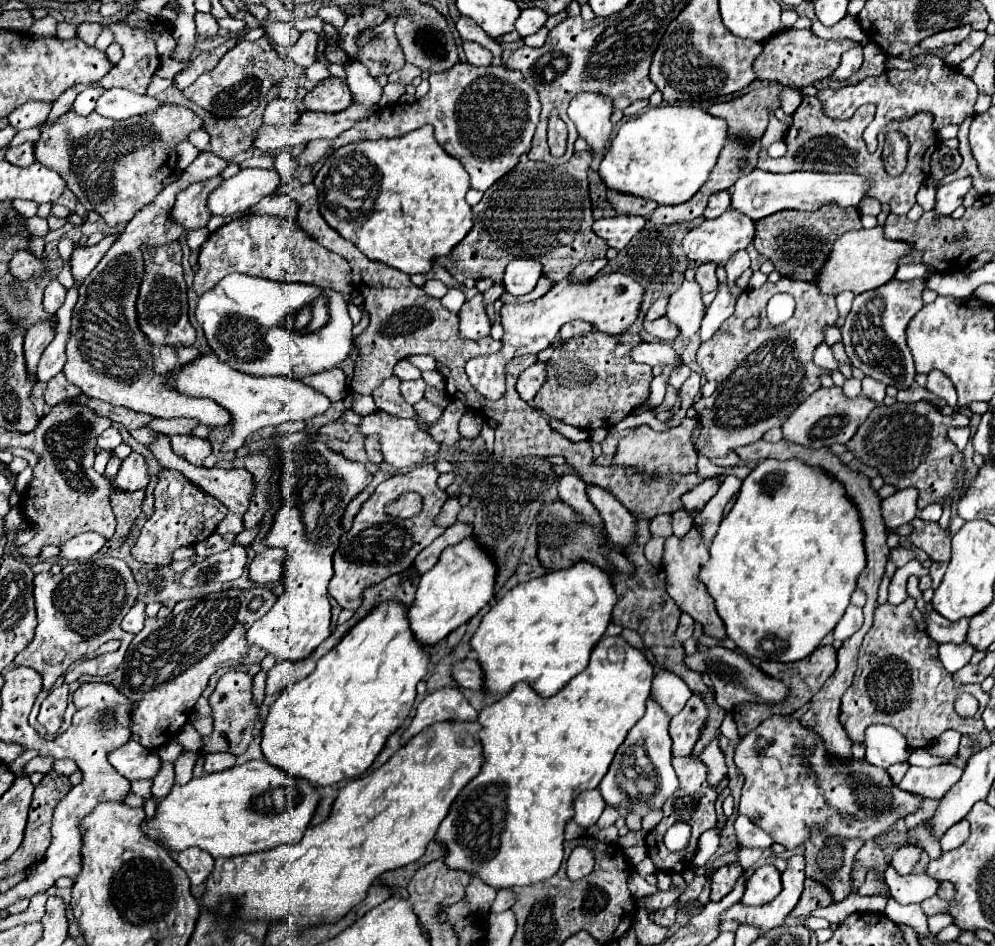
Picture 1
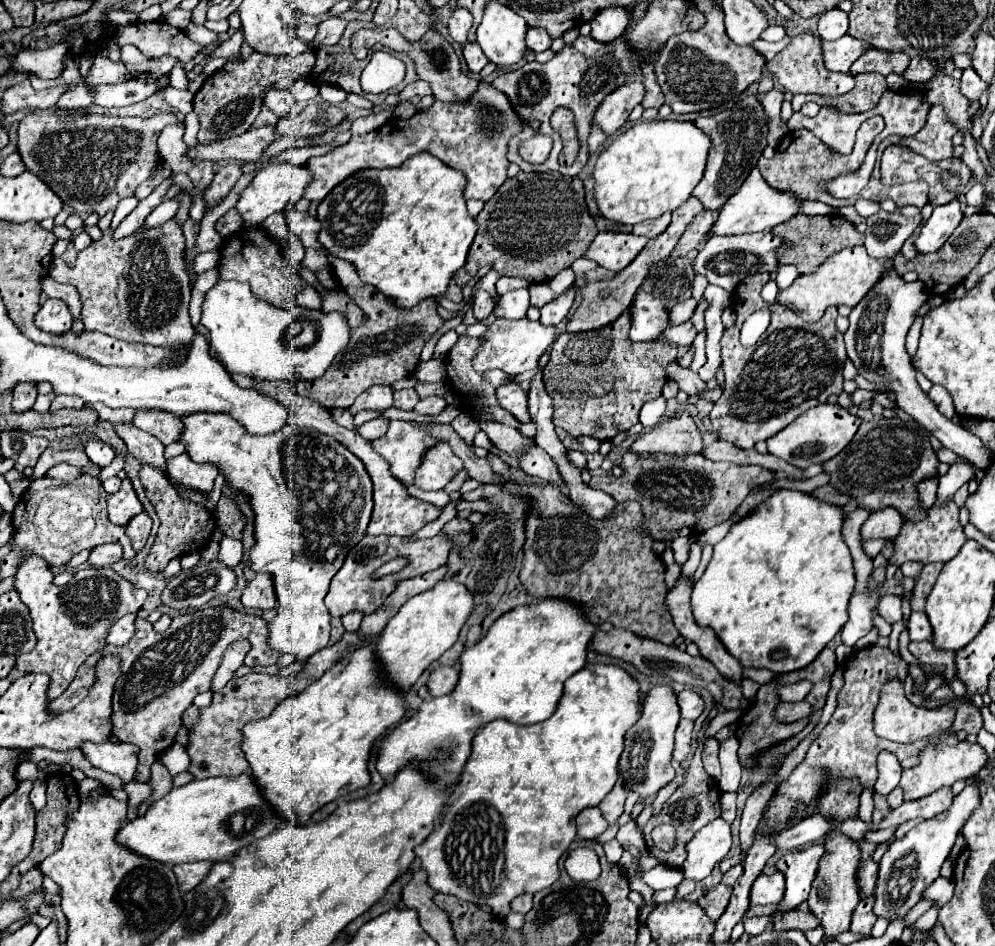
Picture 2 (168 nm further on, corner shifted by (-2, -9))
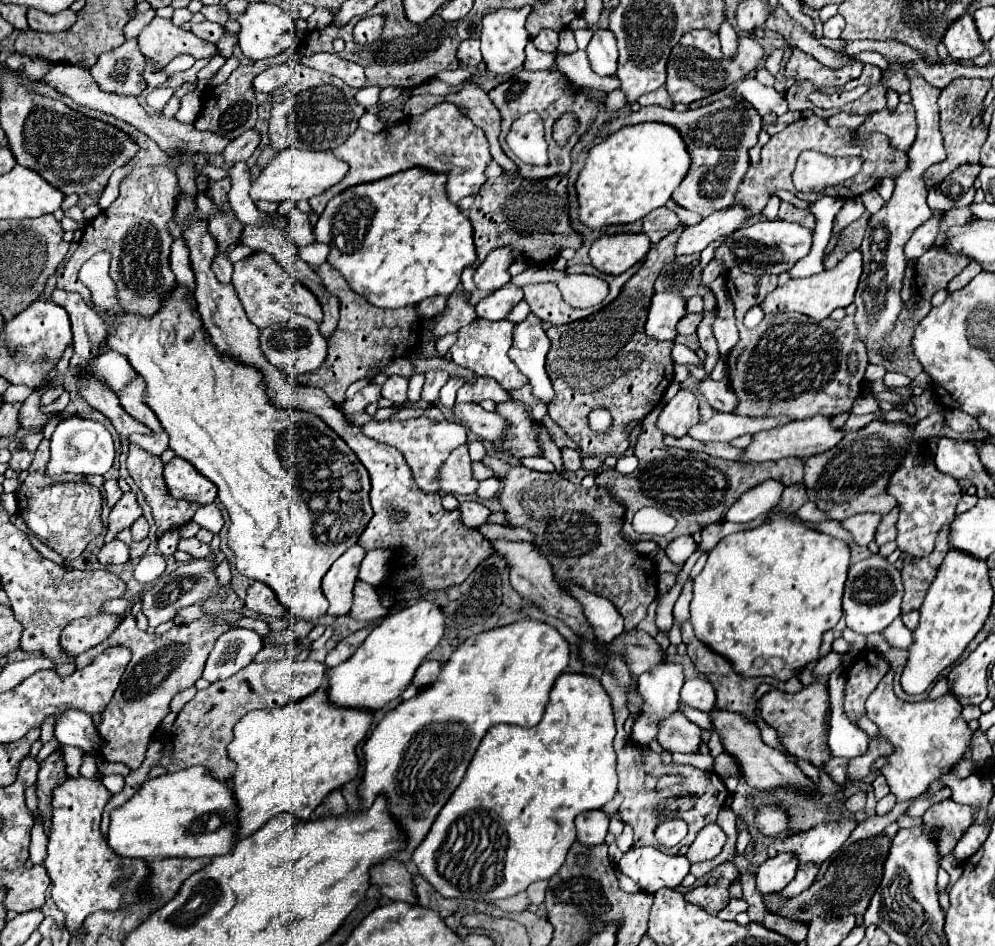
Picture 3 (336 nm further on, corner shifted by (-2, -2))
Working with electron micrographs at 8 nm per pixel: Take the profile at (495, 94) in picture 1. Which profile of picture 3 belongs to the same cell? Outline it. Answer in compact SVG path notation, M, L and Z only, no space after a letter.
M439 103L425 111L423 115L403 119L401 123L387 127L385 131L373 135L365 129L357 129L341 147L337 147L333 153L341 157L343 161L349 161L349 173L345 179L329 189L329 193L317 195L309 199L309 205L317 215L323 213L327 201L331 197L337 197L345 189L359 185L359 183L373 183L383 177L395 175L399 171L407 171L413 167L421 167L435 173L447 175L447 197L451 203L457 203L459 199L467 195L477 195L481 185L485 183L485 165L491 161L489 145L485 139L485 133L481 133L479 127L475 127L469 117L461 115L459 109L455 109L453 103Z

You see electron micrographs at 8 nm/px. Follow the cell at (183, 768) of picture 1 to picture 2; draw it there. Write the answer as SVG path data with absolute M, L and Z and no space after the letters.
M175 742L169 750L165 750L165 752L161 754L161 762L169 768L169 772L171 772L173 776L177 776L177 774L181 774L181 772L187 772L189 766L191 766L191 758L189 758L187 750L185 750L181 744L177 744L177 742Z

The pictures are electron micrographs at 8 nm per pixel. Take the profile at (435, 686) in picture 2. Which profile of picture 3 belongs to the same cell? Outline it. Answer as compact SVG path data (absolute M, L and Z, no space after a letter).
M423 661L421 667L417 669L417 673L415 673L415 677L413 677L411 683L417 689L423 689L423 687L431 685L437 679L439 671L441 671L441 663L437 663L437 661Z

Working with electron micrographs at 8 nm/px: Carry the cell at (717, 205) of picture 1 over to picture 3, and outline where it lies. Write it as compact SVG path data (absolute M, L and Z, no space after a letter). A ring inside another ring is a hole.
M681 229L653 245L643 265L623 285L619 297L605 309L547 331L551 349L547 353L545 369L555 389L555 397L549 403L549 415L579 445L579 449L591 457L623 455L629 449L629 431L625 427L633 421L639 423L647 413L651 413L671 385L674 343L661 343L647 337L645 321L655 293L653 283L659 277L659 271L675 259L673 243L677 243L679 235ZM589 407L605 407L611 411L613 423L607 431L591 431L587 421Z

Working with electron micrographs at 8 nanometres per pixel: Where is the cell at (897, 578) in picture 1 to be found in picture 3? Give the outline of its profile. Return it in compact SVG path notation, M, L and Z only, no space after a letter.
M897 617L897 621L893 621L883 633L885 641L891 645L891 647L897 647L897 649L907 649L911 645L911 631L903 625L901 617Z

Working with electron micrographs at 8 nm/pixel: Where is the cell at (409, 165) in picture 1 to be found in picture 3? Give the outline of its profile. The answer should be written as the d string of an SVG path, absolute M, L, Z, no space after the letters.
M409 169L409 173L397 173L373 185L347 189L329 201L313 231L319 243L331 247L327 261L343 275L347 285L371 305L383 309L417 305L433 295L449 297L461 283L463 269L477 259L469 219L445 197L445 173L425 173L425 169Z

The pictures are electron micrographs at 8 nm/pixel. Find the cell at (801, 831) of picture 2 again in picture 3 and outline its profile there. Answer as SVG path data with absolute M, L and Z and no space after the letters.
M945 799L937 805L933 805L925 815L923 815L923 827L925 831L933 833L939 849L939 859L953 855L957 841L961 835L973 825L977 809L969 805L959 805L951 799Z

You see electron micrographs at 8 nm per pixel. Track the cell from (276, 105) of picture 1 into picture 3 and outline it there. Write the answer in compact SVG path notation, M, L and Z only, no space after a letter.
M281 63L281 65L273 65L267 71L263 71L261 75L257 75L253 85L255 85L257 91L263 91L263 93L269 95L277 87L285 85L289 79L291 79L291 65L289 63Z

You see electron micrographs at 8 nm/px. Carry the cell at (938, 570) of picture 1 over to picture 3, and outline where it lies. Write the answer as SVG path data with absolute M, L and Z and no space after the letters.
M941 527L939 535L935 539L935 549L927 557L915 559L915 557L907 555L903 559L903 569L901 569L903 585L905 585L905 595L903 595L903 605L901 605L903 613L917 611L921 607L925 593L949 551L947 541L949 541L949 531L947 531L947 527Z

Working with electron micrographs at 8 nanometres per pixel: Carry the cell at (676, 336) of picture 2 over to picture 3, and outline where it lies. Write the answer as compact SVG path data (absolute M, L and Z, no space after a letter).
M699 313L699 315L685 315L681 321L679 321L679 325L677 325L677 329L679 329L679 335L695 335L695 331L697 331L697 325L701 323L701 319L703 319L703 315Z

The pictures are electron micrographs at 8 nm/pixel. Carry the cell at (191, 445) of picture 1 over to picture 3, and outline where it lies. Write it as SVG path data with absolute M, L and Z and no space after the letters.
M173 457L169 465L165 465L165 485L171 497L195 501L199 505L213 503L217 497L217 489L211 481L205 481L189 461Z

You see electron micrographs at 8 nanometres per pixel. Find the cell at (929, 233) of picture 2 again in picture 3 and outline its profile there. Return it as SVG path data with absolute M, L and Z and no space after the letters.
M935 211L935 217L929 219L929 223L915 229L915 233L911 235L911 239L905 245L905 259L907 261L917 261L929 247L933 247L941 223L943 223L943 215L939 211Z

